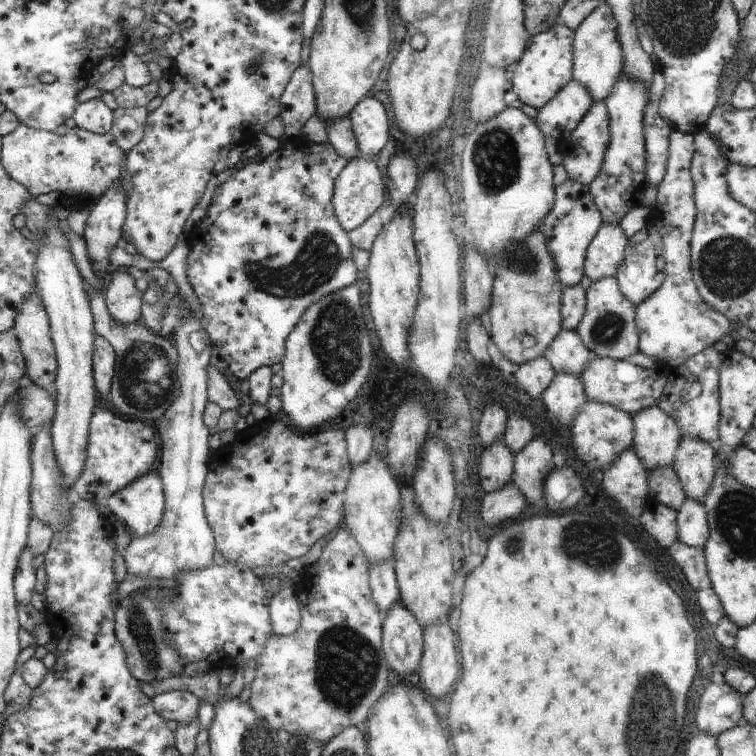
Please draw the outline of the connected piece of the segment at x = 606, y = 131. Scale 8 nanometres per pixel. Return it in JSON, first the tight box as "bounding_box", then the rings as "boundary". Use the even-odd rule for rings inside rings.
{"bounding_box":[562,102,610,185],"boundary":[[[592,102],[588,112],[571,132],[573,148],[566,152],[562,165],[570,180],[589,185],[600,172],[610,142],[609,114],[602,102]]]}

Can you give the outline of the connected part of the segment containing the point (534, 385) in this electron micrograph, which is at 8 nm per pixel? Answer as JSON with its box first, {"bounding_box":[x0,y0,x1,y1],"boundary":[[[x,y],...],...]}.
{"bounding_box":[517,356,555,398],"boundary":[[[544,356],[526,361],[520,365],[517,376],[518,387],[523,388],[532,398],[541,398],[545,388],[554,380],[555,370]]]}

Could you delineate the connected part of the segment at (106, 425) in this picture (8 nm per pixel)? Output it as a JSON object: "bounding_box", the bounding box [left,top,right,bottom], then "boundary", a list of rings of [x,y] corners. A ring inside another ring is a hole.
{"bounding_box":[73,394,158,502],"boundary":[[[96,394],[96,407],[89,422],[89,437],[87,444],[87,462],[85,463],[84,472],[82,472],[76,484],[73,486],[74,496],[93,502],[94,500],[102,501],[133,480],[139,478],[146,472],[150,471],[156,456],[158,456],[158,436],[156,432],[148,424],[141,420],[133,420],[132,418],[125,418],[115,412],[114,404],[110,402],[110,394],[108,398],[102,398],[100,394]]]}

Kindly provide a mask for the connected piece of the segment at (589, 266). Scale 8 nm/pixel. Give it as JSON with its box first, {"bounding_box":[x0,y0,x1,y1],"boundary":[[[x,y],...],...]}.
{"bounding_box":[585,225,628,282],"boundary":[[[602,225],[590,241],[585,254],[585,275],[598,282],[616,276],[624,260],[628,237],[618,225]]]}

